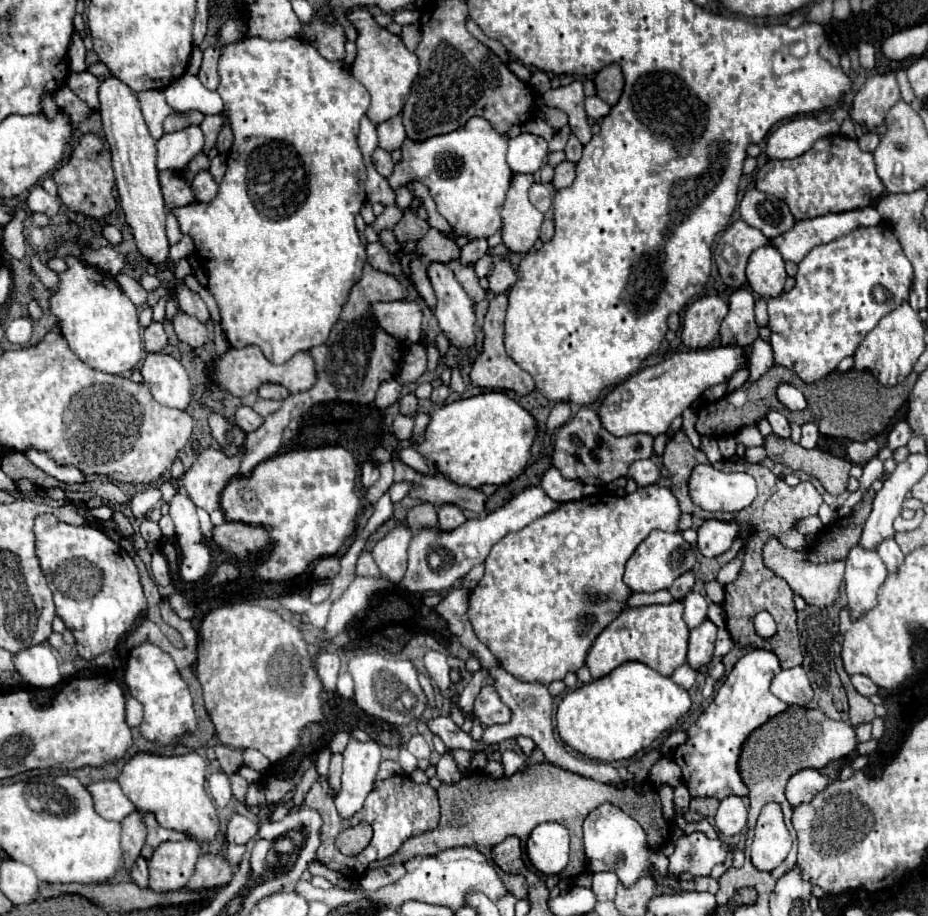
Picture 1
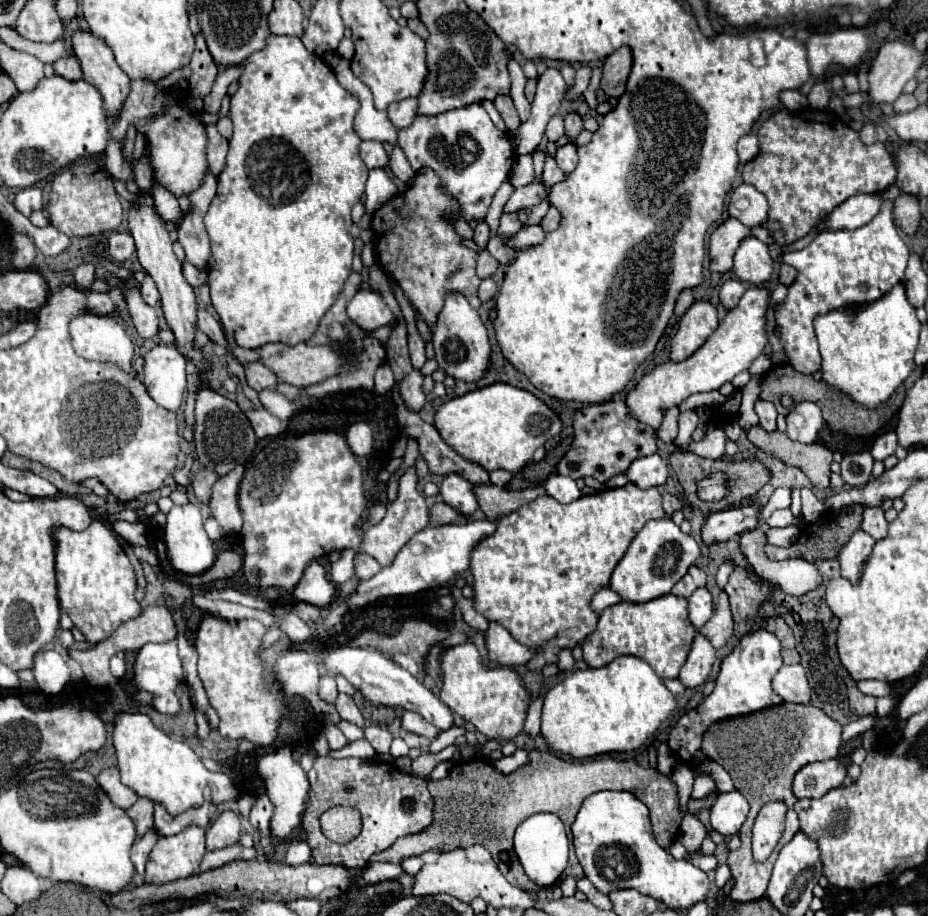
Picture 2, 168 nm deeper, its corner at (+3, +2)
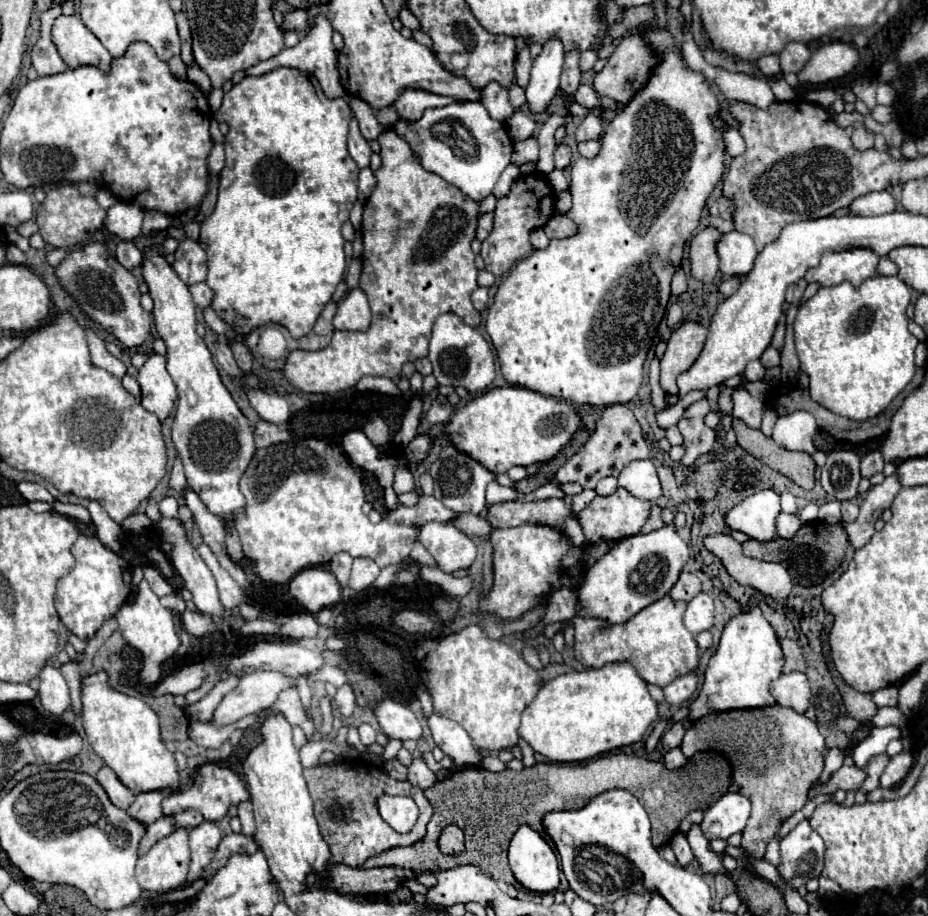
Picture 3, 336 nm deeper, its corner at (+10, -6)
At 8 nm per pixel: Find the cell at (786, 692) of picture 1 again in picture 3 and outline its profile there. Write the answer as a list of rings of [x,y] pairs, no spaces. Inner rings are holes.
[[[804,672],[782,674],[778,680],[770,684],[770,692],[780,706],[788,706],[800,714],[804,714],[810,706],[810,684]]]

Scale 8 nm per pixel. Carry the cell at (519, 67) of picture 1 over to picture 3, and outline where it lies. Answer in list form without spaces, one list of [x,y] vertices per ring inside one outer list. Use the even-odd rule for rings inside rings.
[[[524,44],[524,48],[518,52],[516,58],[516,84],[526,88],[528,86],[528,78],[530,78],[530,68],[532,68],[532,58],[530,58],[530,46]]]

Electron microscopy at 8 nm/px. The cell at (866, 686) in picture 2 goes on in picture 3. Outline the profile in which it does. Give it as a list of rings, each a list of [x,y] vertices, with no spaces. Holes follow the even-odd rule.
[[[888,686],[888,688],[880,688],[872,694],[874,702],[878,704],[878,708],[882,706],[896,706],[898,704],[898,688],[896,686]]]

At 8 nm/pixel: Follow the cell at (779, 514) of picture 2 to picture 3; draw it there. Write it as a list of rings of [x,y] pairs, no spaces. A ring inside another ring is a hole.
[[[780,514],[778,516],[778,536],[780,538],[792,538],[800,530],[802,522],[796,514]]]

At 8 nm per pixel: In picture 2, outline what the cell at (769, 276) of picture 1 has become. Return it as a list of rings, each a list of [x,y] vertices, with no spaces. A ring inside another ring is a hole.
[[[751,236],[751,238],[745,238],[737,248],[733,272],[743,282],[763,286],[765,282],[769,282],[773,274],[773,264],[775,260],[771,258],[767,244]]]

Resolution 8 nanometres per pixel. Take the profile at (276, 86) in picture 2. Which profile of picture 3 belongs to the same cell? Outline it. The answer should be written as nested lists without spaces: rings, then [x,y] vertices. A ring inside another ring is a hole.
[[[278,68],[264,76],[246,76],[240,84],[236,84],[230,92],[224,94],[224,102],[222,102],[220,110],[216,110],[214,118],[218,122],[226,122],[230,126],[230,132],[226,134],[226,142],[224,142],[226,164],[220,172],[220,188],[218,188],[216,208],[202,222],[200,238],[202,238],[204,250],[208,252],[206,284],[214,290],[212,308],[216,310],[216,314],[222,320],[236,326],[236,330],[240,334],[248,334],[252,328],[262,326],[262,324],[280,324],[280,326],[288,328],[294,338],[306,336],[312,330],[322,308],[330,302],[338,282],[342,280],[342,274],[346,268],[346,258],[344,258],[344,238],[340,234],[340,228],[348,220],[348,214],[356,202],[356,182],[358,182],[358,170],[360,170],[346,150],[350,116],[352,116],[352,110],[346,104],[346,100],[326,98],[318,80],[312,74],[296,70],[296,68]]]

